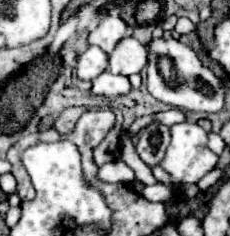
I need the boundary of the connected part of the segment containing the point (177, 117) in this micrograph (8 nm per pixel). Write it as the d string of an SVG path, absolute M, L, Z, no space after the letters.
M170 109L170 111L166 111L166 113L156 113L156 115L152 115L152 119L154 119L154 121L162 121L162 123L168 125L168 127L186 121L186 117L184 117L184 113L182 113L180 109Z

